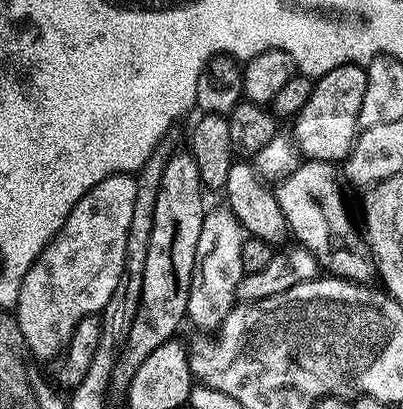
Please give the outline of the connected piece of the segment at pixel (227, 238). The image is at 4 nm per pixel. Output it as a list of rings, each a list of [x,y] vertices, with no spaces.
[[[226,207],[209,208],[204,215],[202,235],[198,235],[198,251],[194,255],[194,275],[190,279],[190,300],[187,320],[193,321],[200,331],[215,331],[226,319],[232,306],[237,304],[236,288],[244,278],[242,243],[244,229]]]

